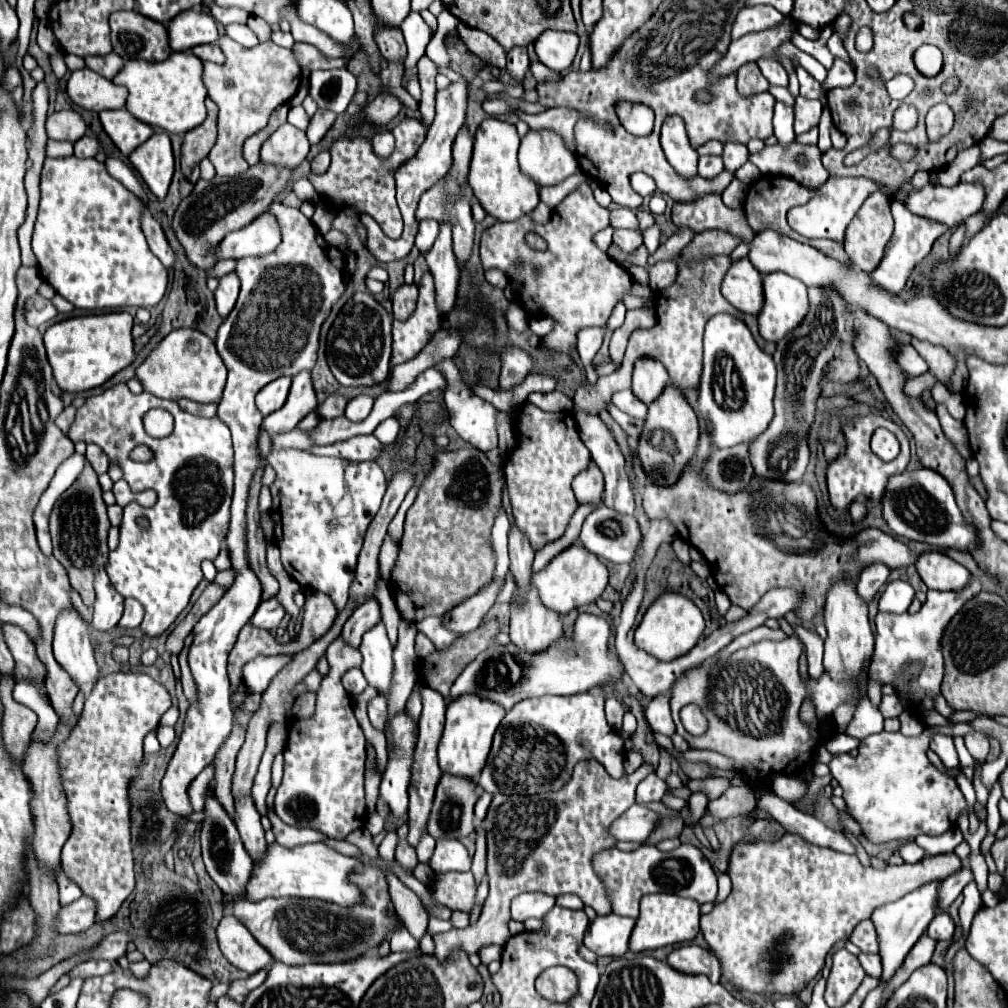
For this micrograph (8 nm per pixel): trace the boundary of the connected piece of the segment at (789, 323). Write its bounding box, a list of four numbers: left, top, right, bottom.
[759,272,809,342]

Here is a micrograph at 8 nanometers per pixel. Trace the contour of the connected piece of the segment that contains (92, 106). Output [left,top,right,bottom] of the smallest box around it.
[67,68,127,112]

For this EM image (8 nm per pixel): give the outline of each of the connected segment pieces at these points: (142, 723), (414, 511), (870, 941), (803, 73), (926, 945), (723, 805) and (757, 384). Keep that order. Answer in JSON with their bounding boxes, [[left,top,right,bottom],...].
[[57,672,171,922],[391,446,503,622],[849,920,877,952],[797,68,821,98],[889,934,937,992],[709,784,757,820],[699,314,775,448]]

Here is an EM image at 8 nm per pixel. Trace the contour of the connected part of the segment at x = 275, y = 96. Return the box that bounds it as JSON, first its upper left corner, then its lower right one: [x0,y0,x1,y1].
[203,34,301,176]

